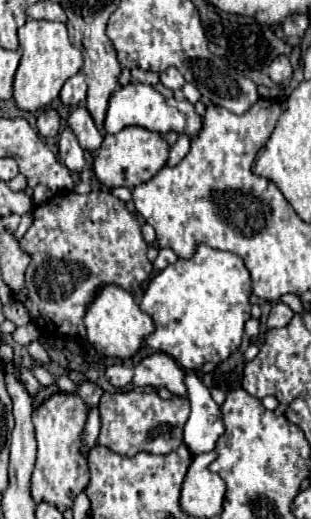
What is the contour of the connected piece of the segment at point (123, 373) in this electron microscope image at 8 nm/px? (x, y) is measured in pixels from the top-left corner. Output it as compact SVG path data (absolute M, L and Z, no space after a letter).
M115 363L105 367L105 377L111 381L111 385L115 387L125 387L129 385L129 381L133 379L133 369L129 365L123 363Z

